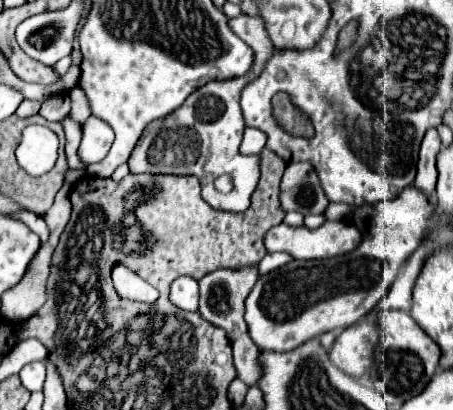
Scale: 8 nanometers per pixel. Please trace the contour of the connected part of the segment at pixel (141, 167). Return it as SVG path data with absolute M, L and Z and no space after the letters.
M258 16L230 18L228 24L232 32L256 52L252 68L240 78L212 80L204 84L192 92L178 110L150 122L128 158L128 166L130 174L192 174L200 180L202 198L212 208L242 212L250 206L250 196L260 178L260 156L244 156L238 150L244 132L244 118L240 116L238 104L240 88L260 74L260 68L264 68L264 60L272 56L274 46Z

